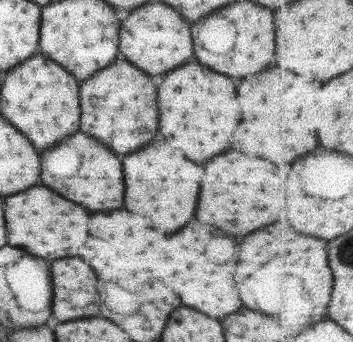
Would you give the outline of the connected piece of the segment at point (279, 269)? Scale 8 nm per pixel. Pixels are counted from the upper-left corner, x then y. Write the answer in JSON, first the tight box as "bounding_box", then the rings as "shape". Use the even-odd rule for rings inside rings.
{"bounding_box":[234,226,334,326],"shape":[[[264,226],[262,230],[256,230],[242,238],[240,252],[238,252],[238,264],[234,270],[234,282],[238,288],[238,296],[242,304],[250,310],[274,316],[280,314],[280,310],[288,310],[298,300],[308,300],[308,326],[320,322],[326,316],[326,308],[330,304],[330,298],[334,290],[334,278],[328,264],[328,242],[320,238],[312,238],[306,234],[298,234],[292,228],[280,228],[280,226]],[[266,238],[268,246],[290,246],[290,250],[272,252],[268,256],[258,254],[258,240]]]}

